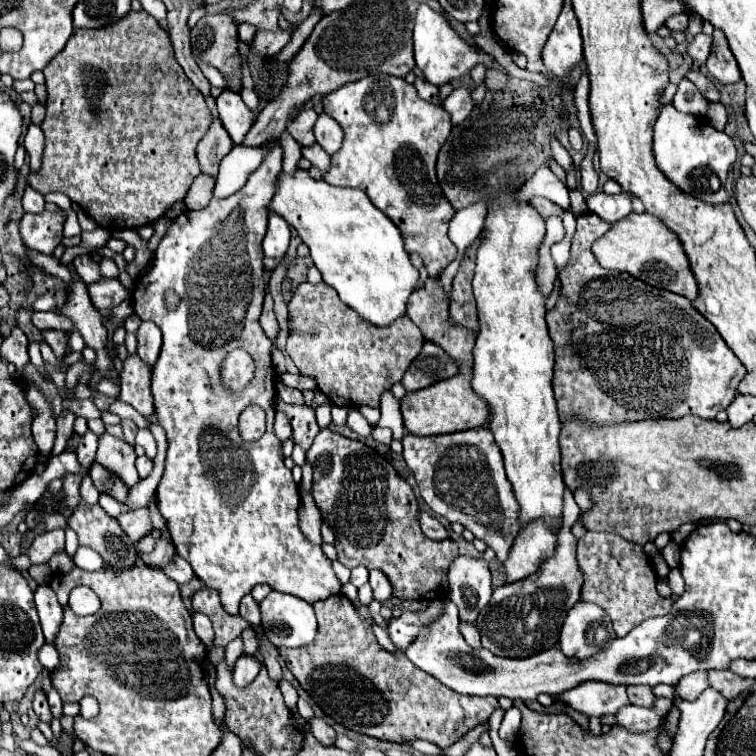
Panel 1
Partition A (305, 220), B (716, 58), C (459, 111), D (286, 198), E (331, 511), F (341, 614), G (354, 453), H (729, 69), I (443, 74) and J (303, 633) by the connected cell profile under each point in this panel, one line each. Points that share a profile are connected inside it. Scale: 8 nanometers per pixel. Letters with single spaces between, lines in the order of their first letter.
A D
B H
C
E G
F
I
J

